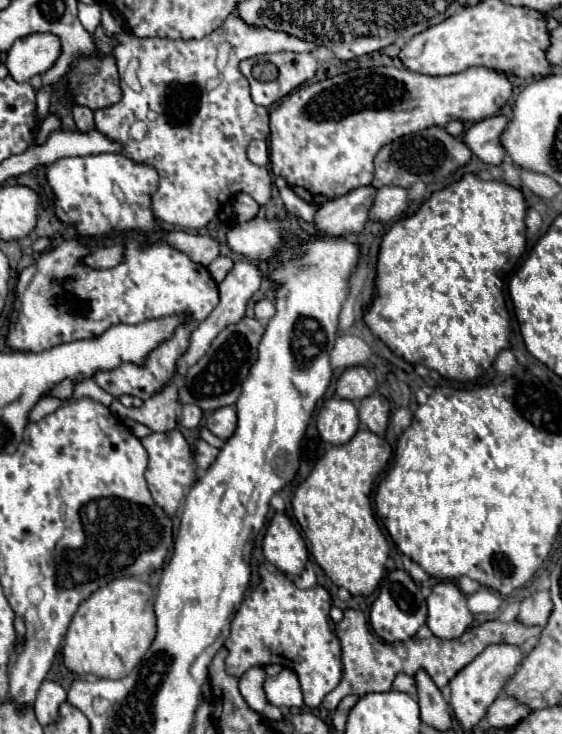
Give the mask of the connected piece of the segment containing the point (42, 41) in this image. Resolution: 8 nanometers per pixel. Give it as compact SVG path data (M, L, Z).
M33 33L17 39L7 51L5 67L17 81L29 81L33 75L41 75L53 67L61 53L59 39L51 33Z

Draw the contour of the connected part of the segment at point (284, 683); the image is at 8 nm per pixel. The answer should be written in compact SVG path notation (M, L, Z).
M283 669L279 675L267 677L263 683L263 689L267 693L267 699L271 705L277 707L303 707L303 695L301 685L297 679L297 673L291 669Z

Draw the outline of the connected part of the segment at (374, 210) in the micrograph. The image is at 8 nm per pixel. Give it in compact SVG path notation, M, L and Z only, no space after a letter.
M381 187L369 209L369 221L391 221L405 213L407 191L403 187Z

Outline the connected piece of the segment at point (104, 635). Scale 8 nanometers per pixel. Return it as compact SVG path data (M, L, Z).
M123 577L97 589L85 599L65 635L63 661L71 673L95 675L103 679L127 677L143 659L155 639L155 613L151 587L135 577Z

